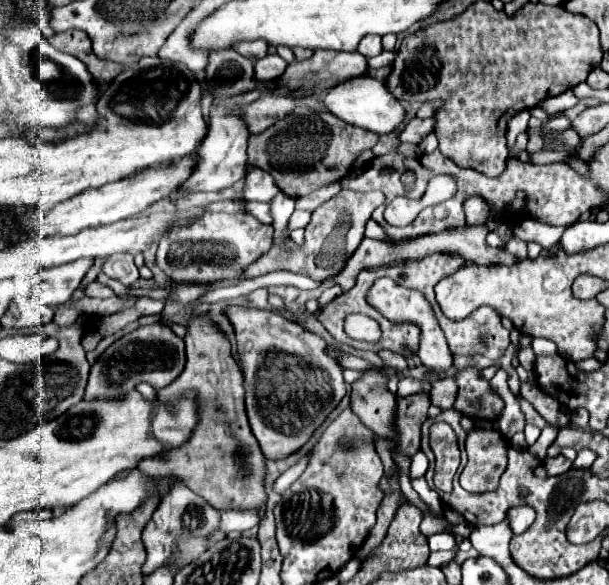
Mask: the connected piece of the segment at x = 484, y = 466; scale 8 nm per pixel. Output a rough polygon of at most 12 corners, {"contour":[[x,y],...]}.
{"contour":[[472,429],[460,485],[470,493],[498,489],[506,439]]}

